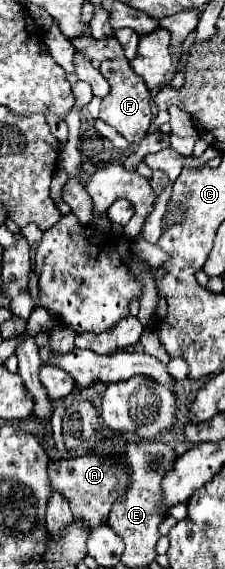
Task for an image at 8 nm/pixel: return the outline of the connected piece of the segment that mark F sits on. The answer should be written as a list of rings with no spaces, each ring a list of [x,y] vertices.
[[[85,31],[85,35],[79,35],[77,39],[71,39],[71,43],[81,53],[97,57],[97,61],[101,63],[99,71],[111,85],[109,95],[101,103],[99,119],[103,119],[107,125],[115,127],[129,143],[131,141],[141,141],[147,135],[151,119],[153,119],[153,113],[151,113],[151,93],[149,93],[145,81],[133,73],[133,69],[129,65],[129,61],[125,59],[125,53],[121,51],[117,39],[113,37],[113,39],[97,41],[97,39],[93,39],[93,35],[89,31]]]

